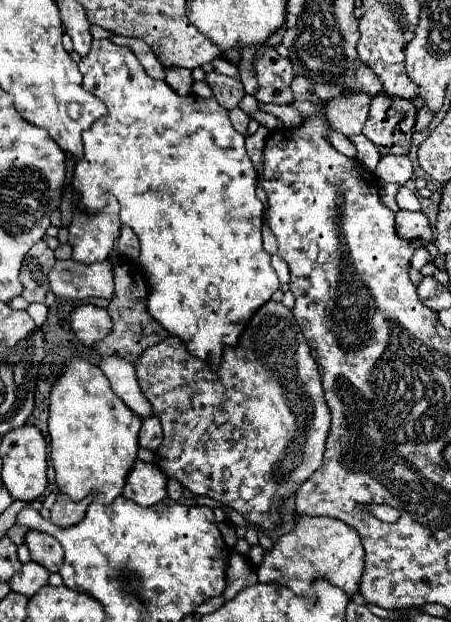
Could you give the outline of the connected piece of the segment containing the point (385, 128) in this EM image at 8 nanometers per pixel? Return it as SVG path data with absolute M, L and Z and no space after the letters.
M379 93L371 101L371 111L363 135L373 141L381 155L407 155L415 119L417 107L413 101L385 97L385 93Z

